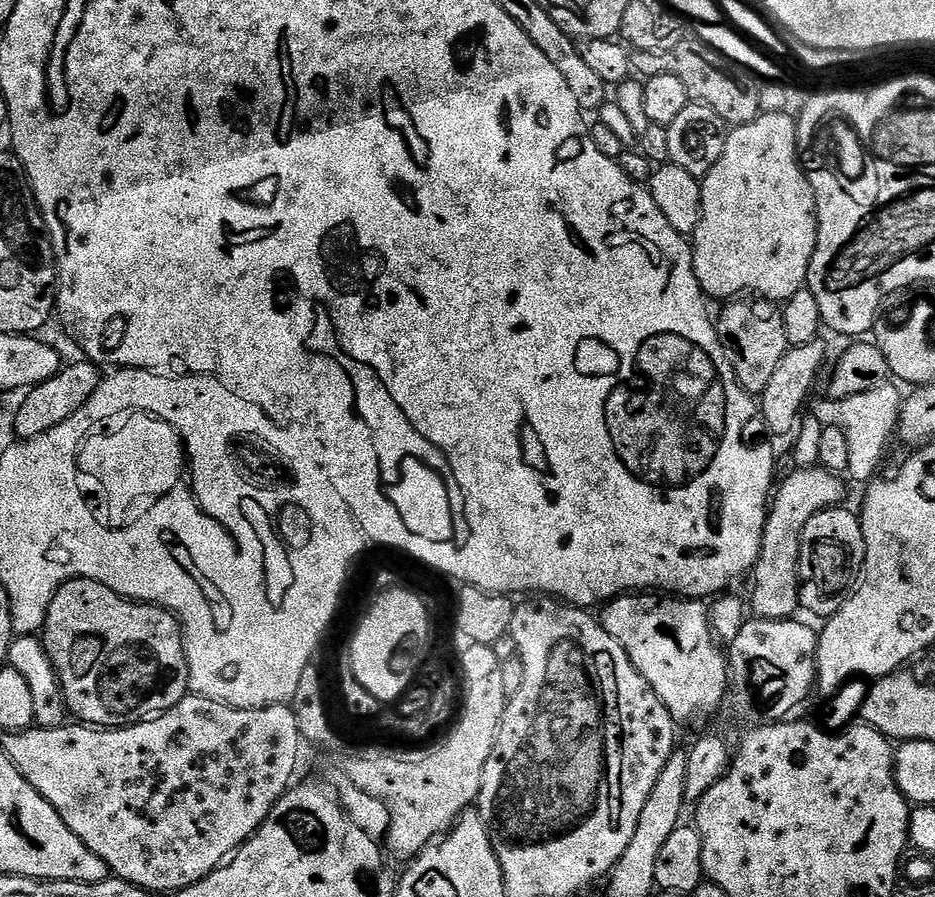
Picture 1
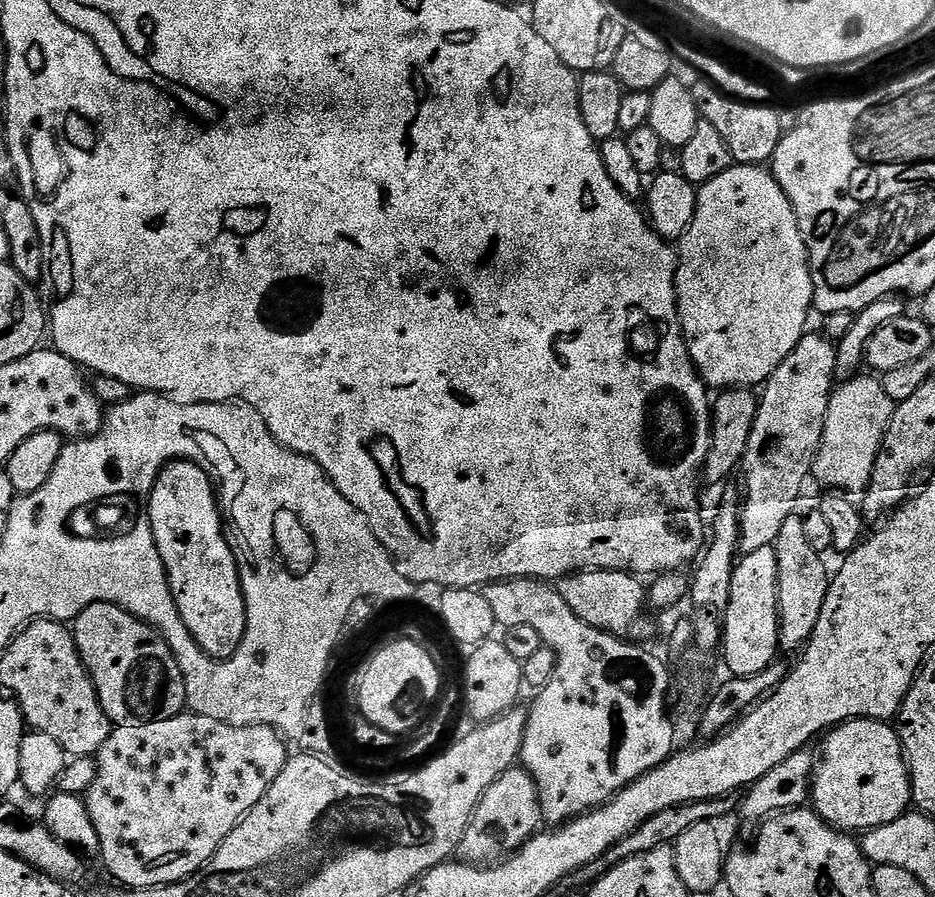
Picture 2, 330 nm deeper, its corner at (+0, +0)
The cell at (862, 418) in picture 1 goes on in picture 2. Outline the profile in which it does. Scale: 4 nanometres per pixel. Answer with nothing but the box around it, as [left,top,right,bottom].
[811,374,894,494]

